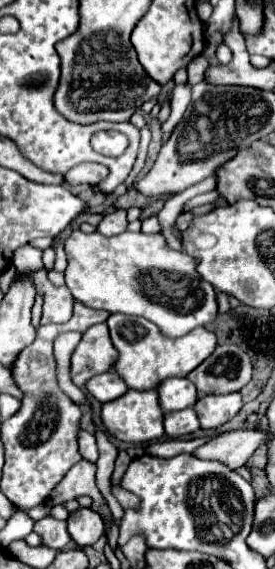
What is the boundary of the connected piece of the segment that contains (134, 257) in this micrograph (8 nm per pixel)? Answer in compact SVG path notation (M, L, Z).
M75 229L65 241L65 253L65 283L71 295L91 309L145 317L169 337L181 337L217 317L215 289L201 279L195 259L185 251L169 249L161 233L145 235L141 231L125 231L115 237L103 237L99 231L87 235Z

